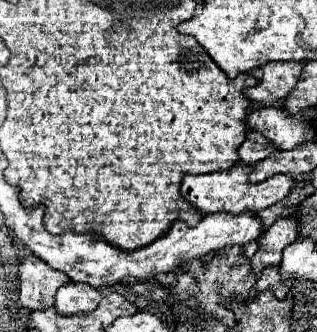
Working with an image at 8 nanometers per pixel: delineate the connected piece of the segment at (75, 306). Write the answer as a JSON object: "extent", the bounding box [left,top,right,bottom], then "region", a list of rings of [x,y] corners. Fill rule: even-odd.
{"extent":[55,283,101,315],"region":[[[67,283],[63,287],[57,289],[55,295],[55,311],[59,315],[87,315],[93,313],[97,309],[101,301],[101,293],[89,285],[75,285],[75,283]]]}

